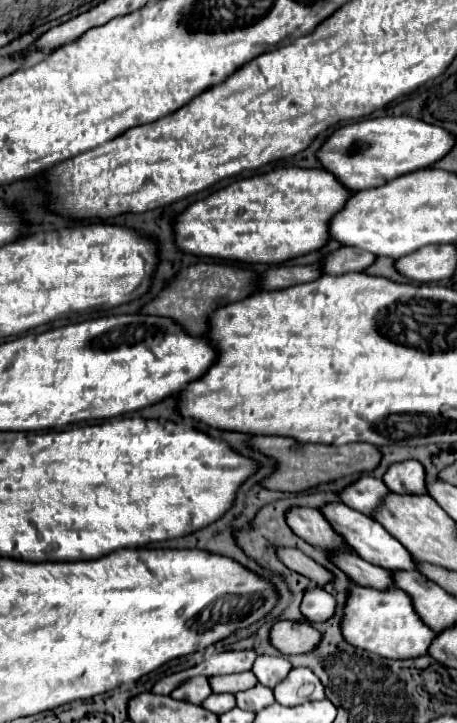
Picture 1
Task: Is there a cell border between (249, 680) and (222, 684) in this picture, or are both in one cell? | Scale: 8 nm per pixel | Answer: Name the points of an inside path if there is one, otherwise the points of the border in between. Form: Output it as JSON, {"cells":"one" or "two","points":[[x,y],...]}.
{"cells":"one","points":[[236,687]]}

